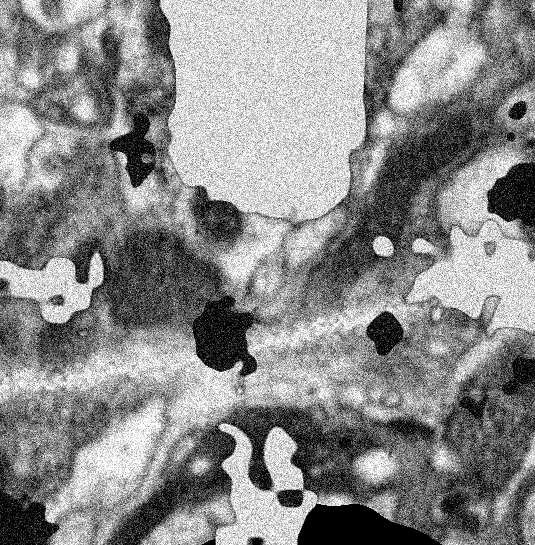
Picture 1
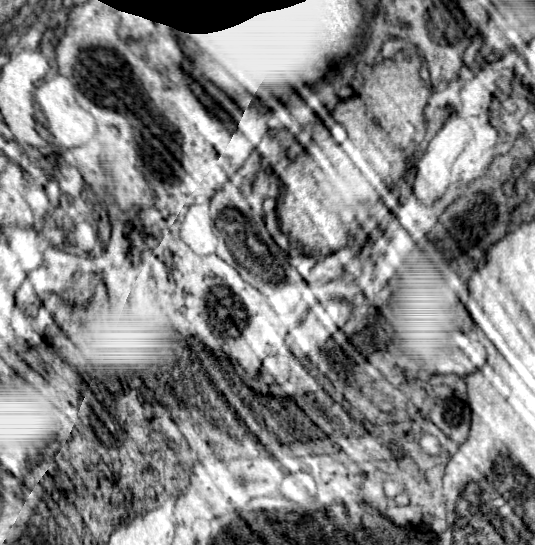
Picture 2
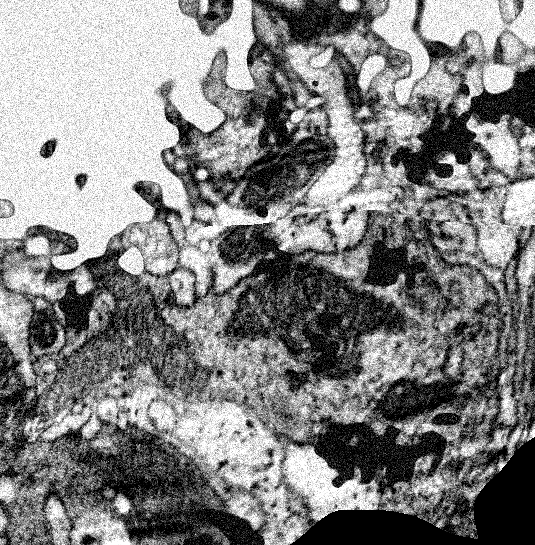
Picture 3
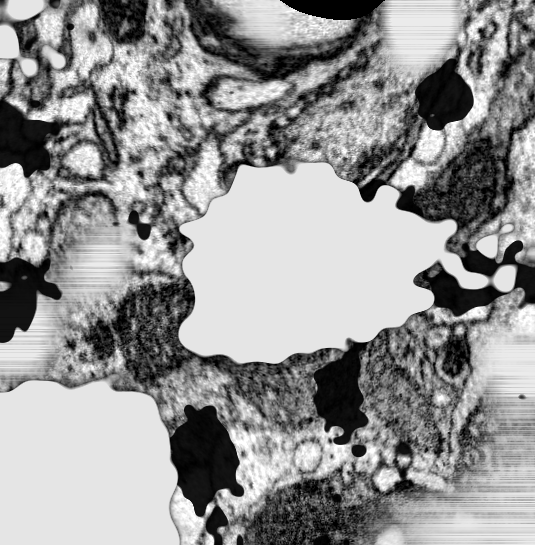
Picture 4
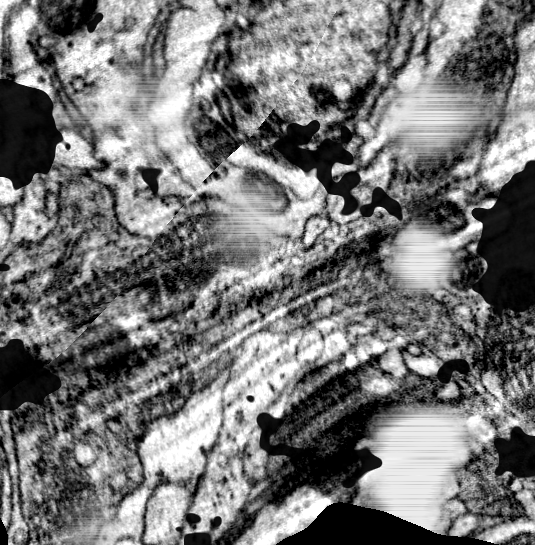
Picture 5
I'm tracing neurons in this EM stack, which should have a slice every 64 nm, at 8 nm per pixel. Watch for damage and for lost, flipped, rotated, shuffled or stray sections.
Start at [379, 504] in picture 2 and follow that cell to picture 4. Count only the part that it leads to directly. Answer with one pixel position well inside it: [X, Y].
[368, 459]

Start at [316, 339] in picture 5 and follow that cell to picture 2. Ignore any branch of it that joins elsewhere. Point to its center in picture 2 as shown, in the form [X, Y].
[299, 488]

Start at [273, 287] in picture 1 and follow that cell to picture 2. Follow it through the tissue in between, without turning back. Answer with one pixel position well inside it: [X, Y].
[275, 370]

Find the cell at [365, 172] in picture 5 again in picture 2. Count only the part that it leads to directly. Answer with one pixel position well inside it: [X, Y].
[326, 319]

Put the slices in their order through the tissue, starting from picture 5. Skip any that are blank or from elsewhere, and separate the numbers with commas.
5, 3, 4, 1, 2

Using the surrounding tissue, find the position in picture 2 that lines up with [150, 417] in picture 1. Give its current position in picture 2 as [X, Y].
[165, 514]

